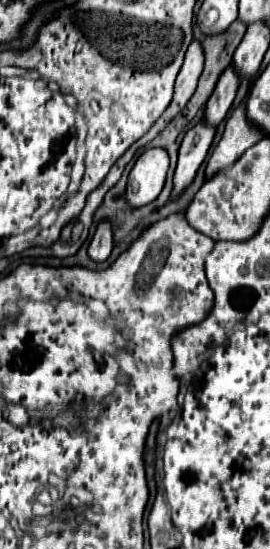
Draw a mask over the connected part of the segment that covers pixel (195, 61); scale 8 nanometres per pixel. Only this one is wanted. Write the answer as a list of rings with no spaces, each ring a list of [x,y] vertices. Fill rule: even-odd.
[[[192,42],[192,44],[188,46],[188,50],[186,50],[184,64],[182,64],[182,68],[180,68],[180,72],[178,72],[178,78],[176,78],[176,90],[174,90],[174,100],[172,100],[172,104],[170,104],[168,110],[160,116],[160,120],[150,128],[150,132],[148,132],[144,138],[140,138],[140,142],[132,144],[130,150],[118,160],[116,176],[120,174],[120,170],[132,160],[132,156],[134,156],[140,148],[144,148],[150,140],[154,140],[154,138],[176,118],[176,114],[180,114],[180,110],[184,110],[186,102],[192,98],[192,94],[194,94],[194,90],[196,90],[196,82],[198,82],[198,78],[200,78],[200,74],[202,74],[202,66],[204,66],[202,48],[200,48],[198,42]]]

